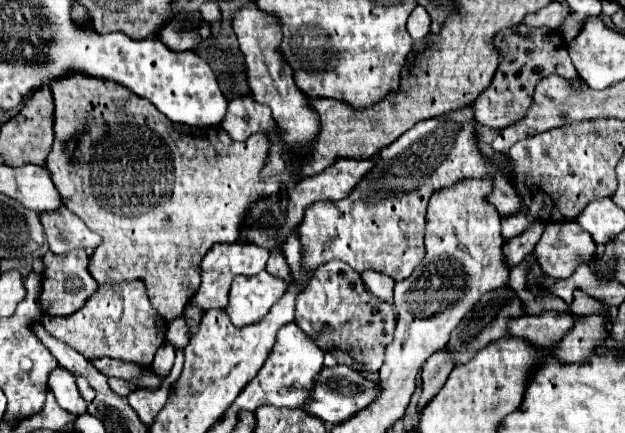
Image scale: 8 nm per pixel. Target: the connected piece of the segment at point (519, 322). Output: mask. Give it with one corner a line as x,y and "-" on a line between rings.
541,312
541,314
521,314
517,318
509,320
509,334
517,338
525,338
539,346
551,346
569,328
573,326
571,314
559,314
559,312

